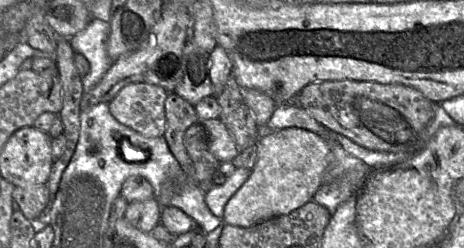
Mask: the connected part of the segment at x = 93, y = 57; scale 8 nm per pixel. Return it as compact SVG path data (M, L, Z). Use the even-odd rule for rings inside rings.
M93 18L80 32L69 38L75 52L86 57L90 70L82 76L83 92L90 91L113 64L107 53L110 23Z

